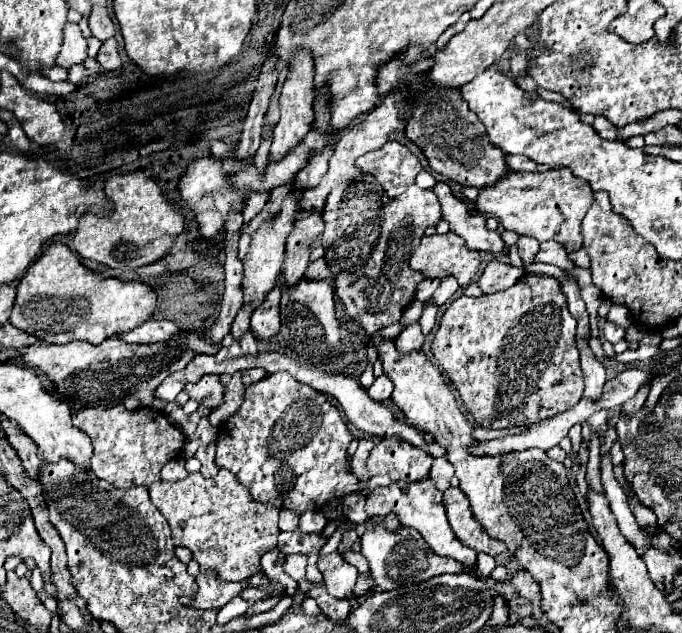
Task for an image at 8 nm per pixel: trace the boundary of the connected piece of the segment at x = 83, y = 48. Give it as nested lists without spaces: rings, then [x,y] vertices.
[[[67,22],[63,28],[63,48],[57,55],[57,65],[67,68],[75,64],[83,64],[87,58],[87,40],[83,38],[77,24]]]

